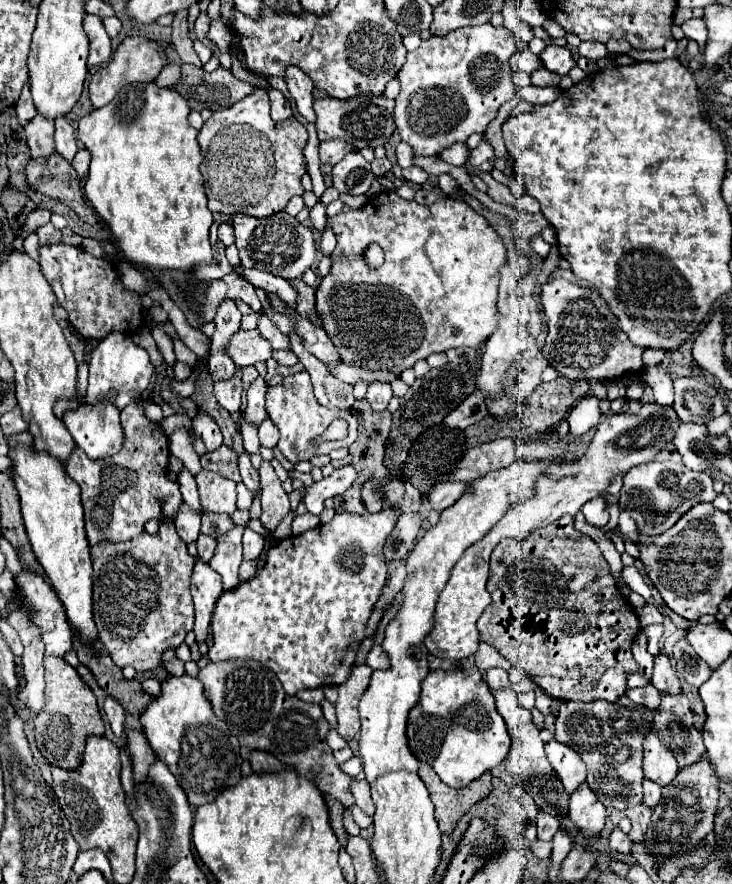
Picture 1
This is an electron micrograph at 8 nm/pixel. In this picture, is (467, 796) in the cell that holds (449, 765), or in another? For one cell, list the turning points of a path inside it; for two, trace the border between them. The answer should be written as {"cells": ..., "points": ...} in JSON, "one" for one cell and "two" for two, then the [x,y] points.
{"cells":"two","points":[[422,762],[429,763],[430,767],[440,777],[441,782],[454,789],[466,787],[466,785],[478,779],[480,775],[485,774],[485,772]]}

